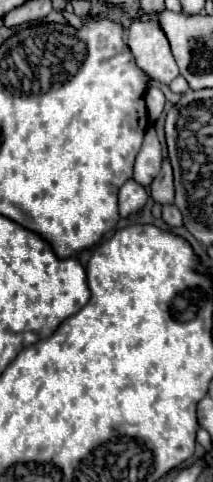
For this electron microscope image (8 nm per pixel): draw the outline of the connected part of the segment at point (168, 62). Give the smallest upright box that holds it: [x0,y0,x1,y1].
[127,20,179,84]

